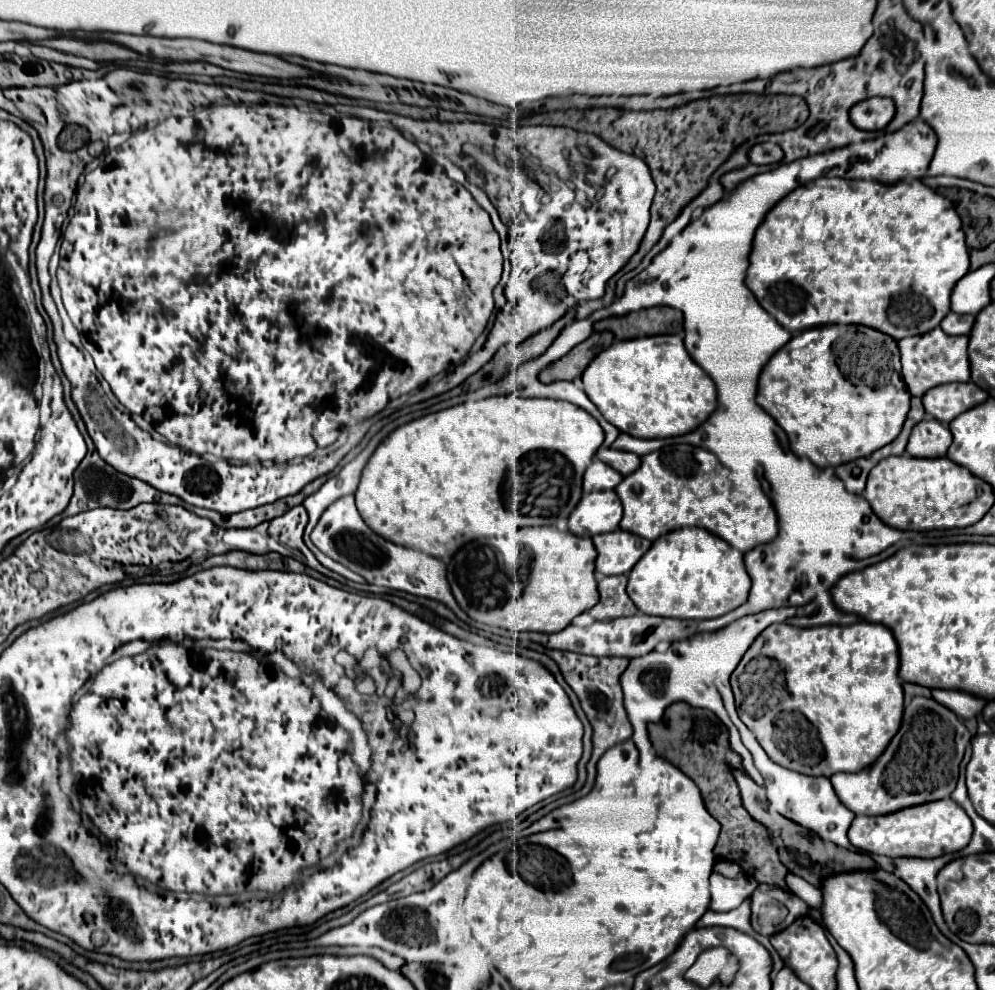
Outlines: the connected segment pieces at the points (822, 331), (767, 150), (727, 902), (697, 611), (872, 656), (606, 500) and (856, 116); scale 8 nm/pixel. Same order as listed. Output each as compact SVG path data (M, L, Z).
M823 325L797 333L763 367L757 391L757 403L783 427L793 453L811 459L819 467L837 467L891 443L903 427L909 399L911 395L901 377L897 341L863 325Z
M757 143L749 149L749 161L755 165L771 165L783 159L783 151L775 143Z
M713 871L711 875L711 909L713 911L731 911L739 907L753 891L755 891L755 879L753 877L739 877L729 879L721 873Z
M681 527L659 537L631 569L629 585L627 585L627 593L641 613L677 617L677 619L713 619L725 615L747 601L749 589L751 589L751 579L749 573L745 571L743 555L735 547L727 545L727 541L699 527Z
M860 620L853 625L823 625L823 627L809 627L809 629L783 625L783 623L769 625L751 645L751 649L745 653L743 663L749 663L755 657L771 657L781 663L785 671L787 691L793 699L793 709L799 711L815 727L813 739L809 737L799 739L797 735L785 735L789 749L795 749L795 751L779 751L779 747L773 745L771 723L759 725L757 715L747 717L749 719L747 727L753 729L753 733L759 737L759 745L765 749L771 761L791 771L799 771L799 773L815 775L815 777L831 777L837 771L853 773L871 765L889 745L891 737L897 733L901 725L901 715L903 715L903 689L897 675L899 671L897 643L895 643L893 633L887 627L865 620Z
M595 491L583 495L569 517L569 531L579 537L593 537L615 531L619 527L623 509L615 491Z
M871 97L851 107L851 123L865 131L883 129L895 115L895 105L887 97Z

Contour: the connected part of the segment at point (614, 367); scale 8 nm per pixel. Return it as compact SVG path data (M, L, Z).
M651 335L615 341L581 375L587 397L619 431L641 437L675 437L699 427L717 407L715 383L689 357L679 335Z

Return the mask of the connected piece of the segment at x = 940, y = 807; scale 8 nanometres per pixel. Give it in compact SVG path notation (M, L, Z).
M951 797L943 801L931 801L927 805L915 805L911 809L901 809L899 813L889 813L887 817L855 817L849 829L849 841L867 853L879 853L887 857L939 857L943 853L953 853L963 849L973 833L973 823Z

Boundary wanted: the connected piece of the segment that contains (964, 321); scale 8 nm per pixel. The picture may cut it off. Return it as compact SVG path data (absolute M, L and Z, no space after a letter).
M949 313L943 321L941 321L941 329L947 333L947 335L967 335L971 331L975 323L975 317L973 315L957 315L957 313Z

